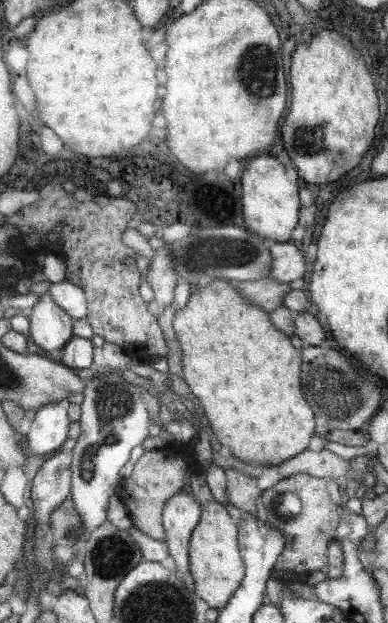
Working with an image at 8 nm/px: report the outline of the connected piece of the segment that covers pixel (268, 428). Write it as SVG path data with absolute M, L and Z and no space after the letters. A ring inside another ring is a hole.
M216 278L194 288L186 306L174 314L172 323L184 352L185 382L202 402L218 442L228 447L232 456L270 467L306 451L314 434L314 414L310 410L310 398L302 390L302 354L294 348L290 336L274 326L270 313L248 302L235 283Z

